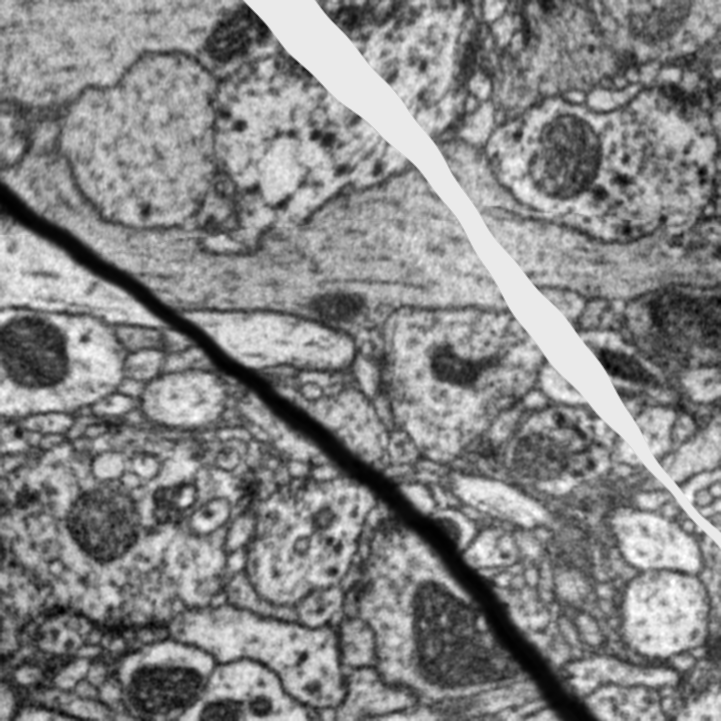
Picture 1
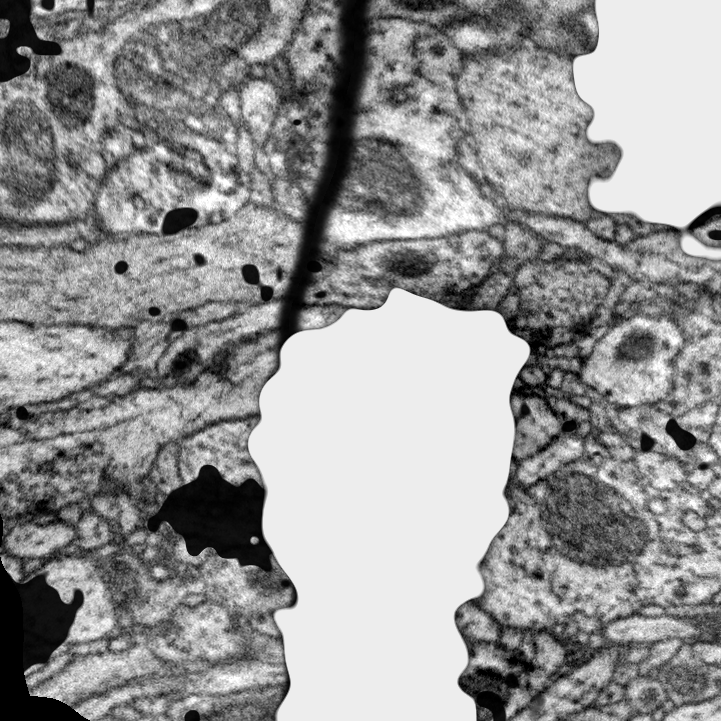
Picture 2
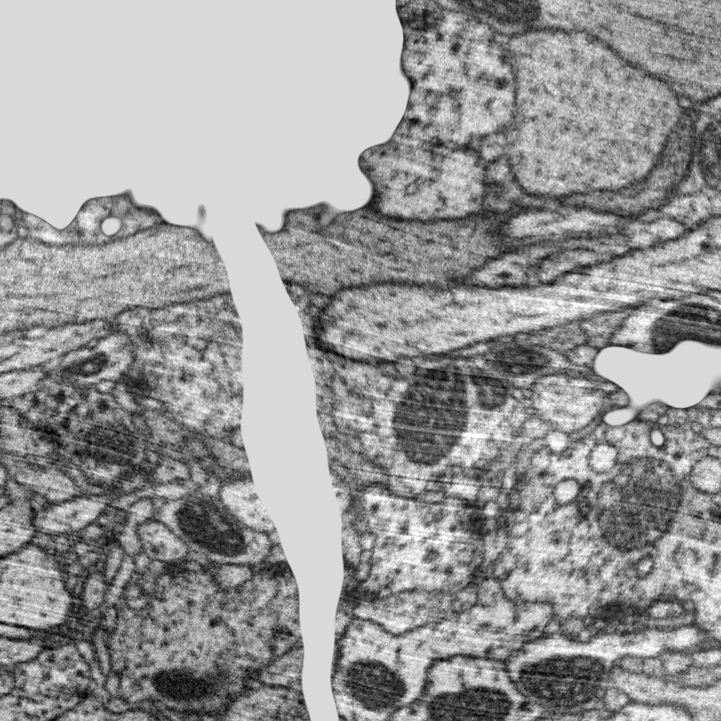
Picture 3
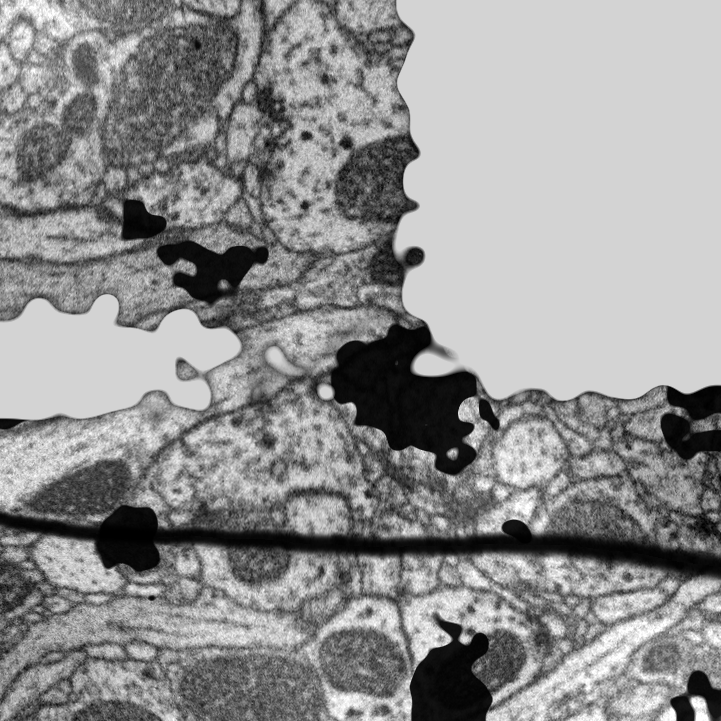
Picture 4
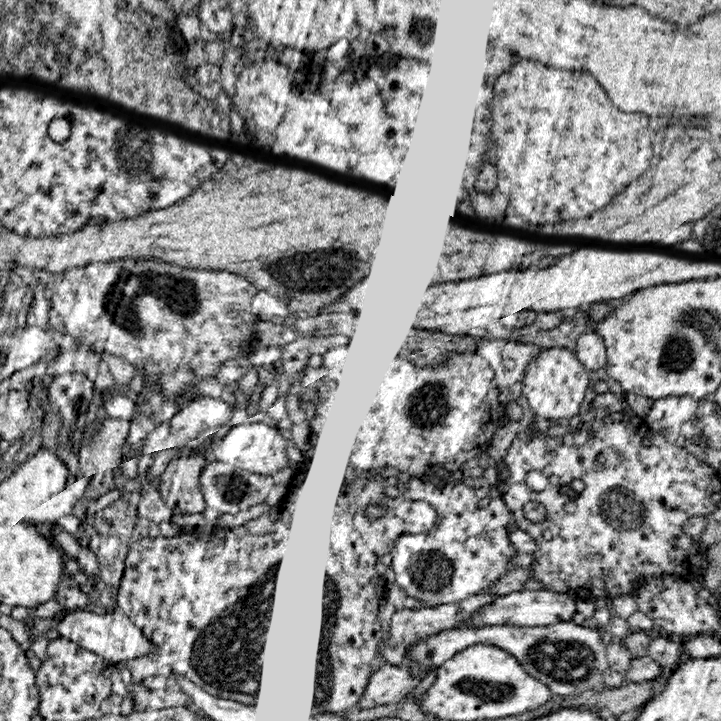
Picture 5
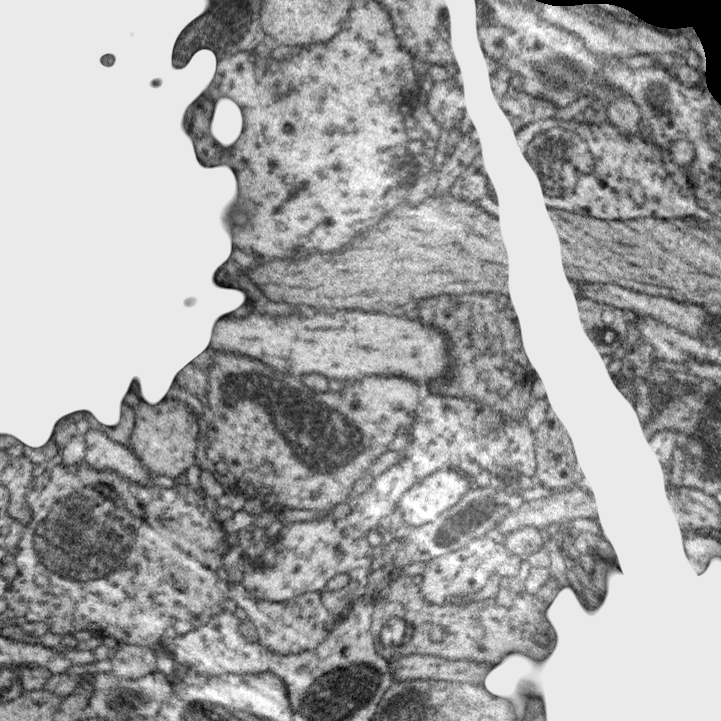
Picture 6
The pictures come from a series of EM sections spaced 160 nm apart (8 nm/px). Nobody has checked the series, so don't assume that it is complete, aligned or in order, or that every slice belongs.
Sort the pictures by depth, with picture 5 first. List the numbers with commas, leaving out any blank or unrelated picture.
5, 1, 3, 6, 2, 4

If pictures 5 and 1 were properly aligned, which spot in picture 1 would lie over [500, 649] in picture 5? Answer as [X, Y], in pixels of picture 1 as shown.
[224, 672]

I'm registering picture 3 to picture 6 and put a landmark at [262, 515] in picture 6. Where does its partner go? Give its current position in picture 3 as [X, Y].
[484, 487]

